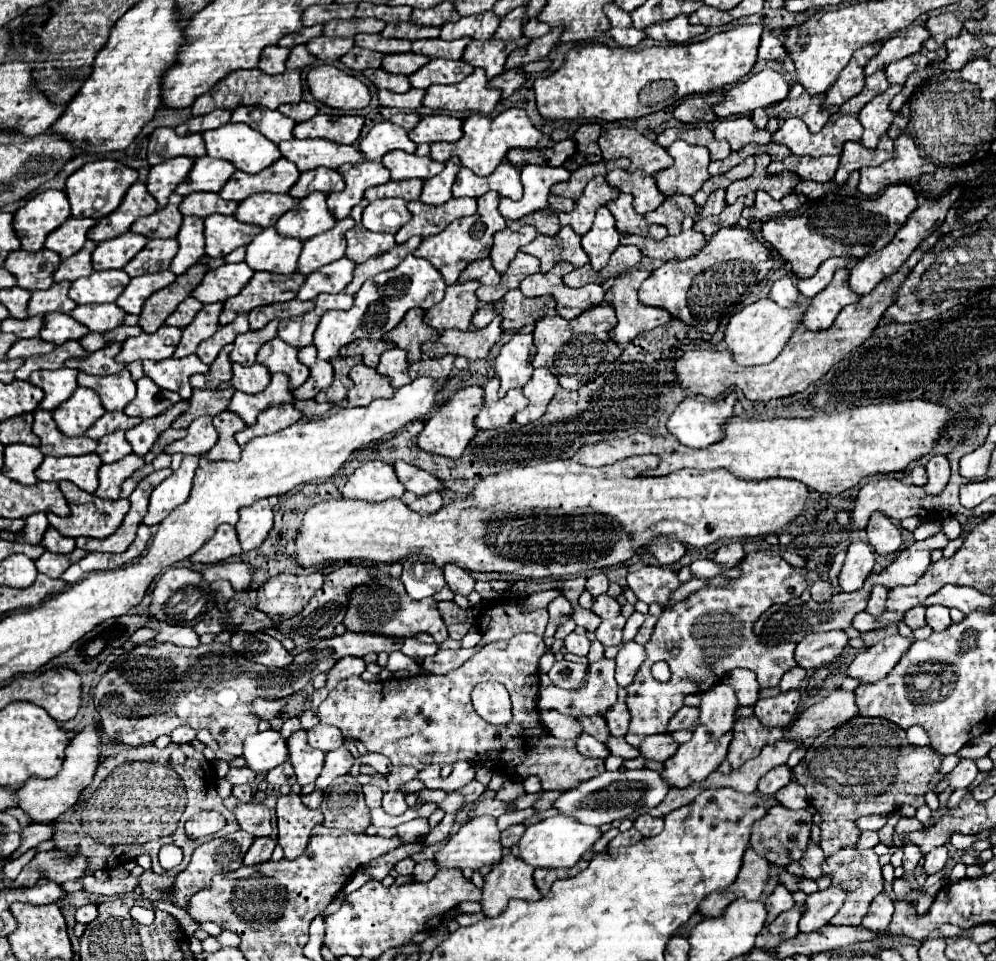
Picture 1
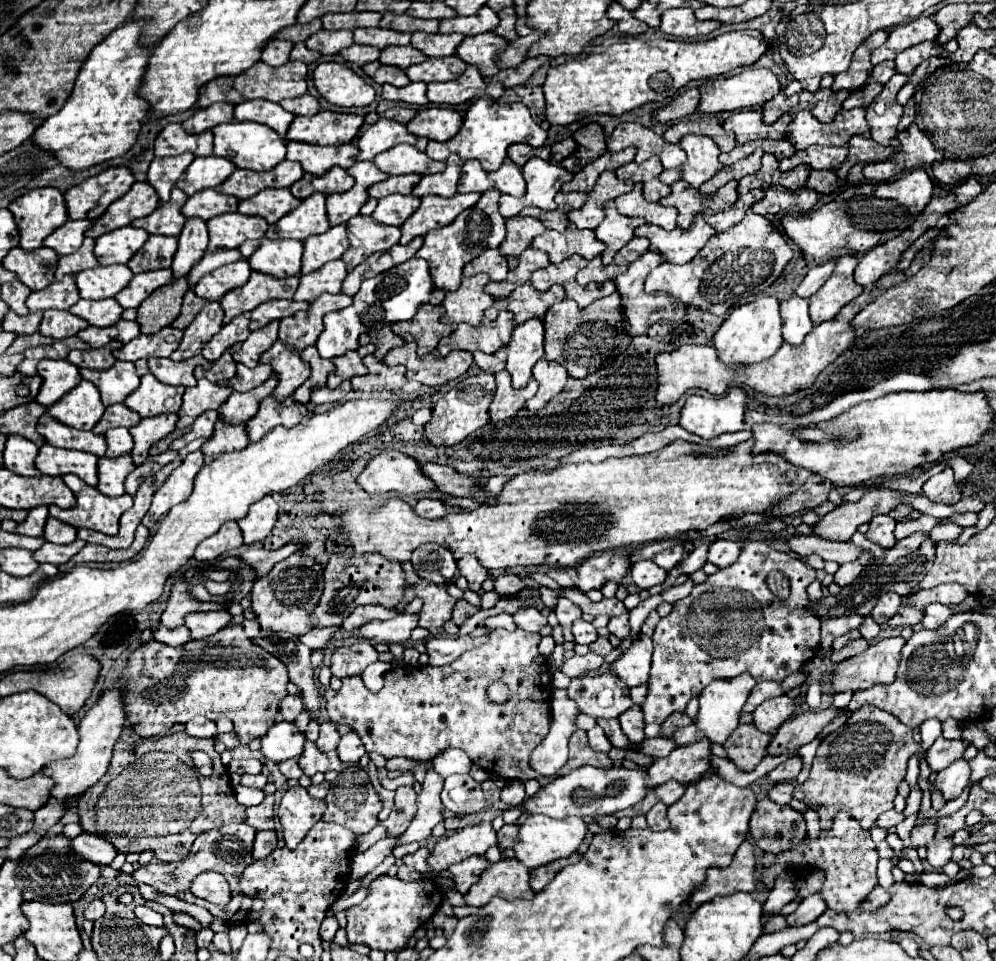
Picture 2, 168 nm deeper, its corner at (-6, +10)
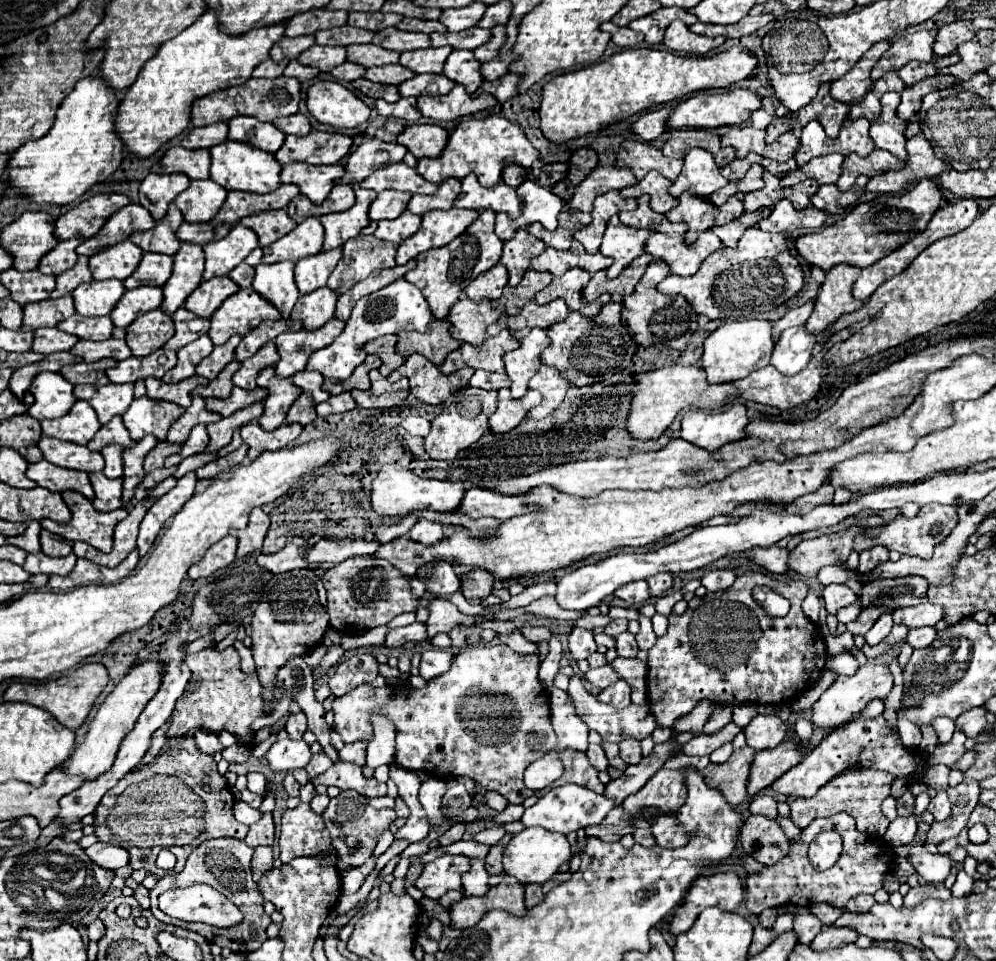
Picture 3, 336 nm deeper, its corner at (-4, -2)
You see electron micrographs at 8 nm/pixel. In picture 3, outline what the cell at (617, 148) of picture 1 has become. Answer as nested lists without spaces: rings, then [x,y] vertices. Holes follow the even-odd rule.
[[[628,139],[622,143],[618,151],[618,167],[628,167],[632,169],[634,177],[640,181],[646,177],[648,171],[658,171],[666,179],[674,181],[680,175],[682,169],[682,159],[672,159],[664,157],[660,149],[652,147],[650,143]]]

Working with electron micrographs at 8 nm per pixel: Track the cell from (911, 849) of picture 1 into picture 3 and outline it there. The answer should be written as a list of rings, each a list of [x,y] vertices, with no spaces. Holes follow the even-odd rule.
[[[964,779],[960,785],[948,789],[950,801],[954,801],[952,815],[942,823],[932,823],[924,843],[926,851],[936,853],[936,847],[940,841],[956,837],[966,827],[970,813],[978,805],[978,795],[980,795],[980,787],[978,787],[978,781],[974,779]]]

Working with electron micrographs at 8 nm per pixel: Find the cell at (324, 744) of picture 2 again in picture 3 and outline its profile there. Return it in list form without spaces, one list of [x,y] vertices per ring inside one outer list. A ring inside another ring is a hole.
[[[326,753],[314,755],[312,761],[310,761],[308,767],[306,767],[306,771],[308,771],[308,781],[312,781],[312,777],[318,777],[320,773],[324,773],[324,771],[330,769],[330,767],[332,767],[332,761],[330,761],[330,757],[328,757]]]

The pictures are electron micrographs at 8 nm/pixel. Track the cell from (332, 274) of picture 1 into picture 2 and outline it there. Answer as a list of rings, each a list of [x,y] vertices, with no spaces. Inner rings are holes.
[[[334,259],[322,269],[302,275],[300,287],[294,293],[294,301],[314,301],[322,293],[340,293],[342,281],[348,275],[348,265],[342,259]]]

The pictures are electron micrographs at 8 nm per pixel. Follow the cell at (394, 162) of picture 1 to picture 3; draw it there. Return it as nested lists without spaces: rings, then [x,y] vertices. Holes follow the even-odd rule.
[[[396,163],[396,165],[384,167],[384,169],[378,169],[368,179],[364,179],[360,185],[364,189],[372,189],[376,193],[382,193],[384,189],[396,189],[396,191],[432,195],[432,193],[438,191],[438,185],[422,179],[416,173],[416,169],[408,167],[406,163]]]

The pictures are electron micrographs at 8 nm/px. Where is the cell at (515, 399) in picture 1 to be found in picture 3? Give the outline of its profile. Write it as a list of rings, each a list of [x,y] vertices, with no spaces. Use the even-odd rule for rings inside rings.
[[[500,389],[498,391],[498,409],[490,417],[490,431],[492,433],[508,433],[512,431],[532,407],[540,403],[540,393],[528,391],[522,399],[514,399],[510,395],[510,389]]]

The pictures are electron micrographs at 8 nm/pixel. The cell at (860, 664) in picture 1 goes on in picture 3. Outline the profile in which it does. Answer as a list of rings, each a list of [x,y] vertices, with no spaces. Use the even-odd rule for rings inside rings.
[[[866,663],[858,669],[858,673],[854,677],[844,677],[840,675],[838,681],[828,687],[820,699],[814,703],[812,707],[812,723],[820,729],[836,729],[842,723],[850,721],[854,715],[858,715],[872,699],[884,699],[892,689],[892,673],[886,665],[878,665],[878,663]]]

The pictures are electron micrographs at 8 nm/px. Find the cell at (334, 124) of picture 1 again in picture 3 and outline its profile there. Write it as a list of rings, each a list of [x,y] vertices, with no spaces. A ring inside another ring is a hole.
[[[312,131],[306,137],[288,135],[274,157],[280,161],[280,165],[294,161],[304,161],[310,165],[332,165],[340,163],[348,155],[350,145],[352,139],[346,135]]]

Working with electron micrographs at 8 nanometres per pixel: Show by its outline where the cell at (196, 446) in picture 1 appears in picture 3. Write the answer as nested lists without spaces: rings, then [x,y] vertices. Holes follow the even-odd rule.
[[[196,425],[196,427],[192,429],[188,441],[182,445],[182,451],[180,451],[178,455],[168,457],[168,461],[166,461],[164,467],[174,467],[174,465],[178,465],[180,461],[184,461],[186,457],[196,455],[196,453],[202,453],[202,451],[208,447],[208,441],[210,441],[210,439],[208,439],[206,427],[204,427],[204,425]]]

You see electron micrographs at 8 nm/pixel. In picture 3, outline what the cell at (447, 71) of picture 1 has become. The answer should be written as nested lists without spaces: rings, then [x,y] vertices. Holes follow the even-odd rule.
[[[416,75],[398,85],[402,97],[420,97],[420,95],[446,95],[456,83],[444,75]]]

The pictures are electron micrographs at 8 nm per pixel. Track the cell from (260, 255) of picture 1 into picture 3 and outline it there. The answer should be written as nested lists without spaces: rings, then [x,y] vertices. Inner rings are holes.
[[[282,261],[274,265],[260,263],[256,267],[256,277],[252,287],[258,295],[264,295],[266,301],[270,301],[282,313],[282,319],[290,317],[290,311],[300,297],[298,287],[294,283],[292,261]]]

